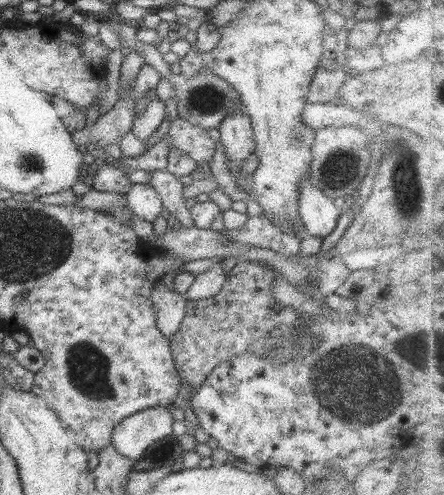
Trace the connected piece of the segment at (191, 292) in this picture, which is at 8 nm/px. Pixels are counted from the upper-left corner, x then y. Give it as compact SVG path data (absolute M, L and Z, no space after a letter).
M220 260L213 261L209 269L195 275L191 286L181 294L183 299L187 300L188 305L197 305L204 299L209 299L209 296L217 294L223 286L224 274Z

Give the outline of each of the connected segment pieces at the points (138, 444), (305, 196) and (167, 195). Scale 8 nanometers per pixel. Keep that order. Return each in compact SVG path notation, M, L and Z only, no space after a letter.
M155 406L147 408L146 410L141 410L132 416L127 416L123 418L123 420L120 420L115 428L113 428L113 435L111 438L112 448L118 454L128 459L140 458L143 451L148 446L172 434L171 424L174 422L174 419L169 413L169 409L169 407Z
M303 174L297 188L297 212L307 236L324 238L335 228L342 207L335 208L331 202L311 184L309 174Z
M165 169L153 170L149 172L147 185L155 189L155 193L161 200L162 208L177 219L182 227L194 227L189 209L185 207L184 200L181 198L182 185L179 179Z

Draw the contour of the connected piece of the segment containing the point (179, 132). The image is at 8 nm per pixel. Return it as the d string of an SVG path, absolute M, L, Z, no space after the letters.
M179 117L170 122L166 137L169 138L169 149L178 148L181 153L188 156L188 160L194 160L195 168L207 165L215 150L213 133Z

